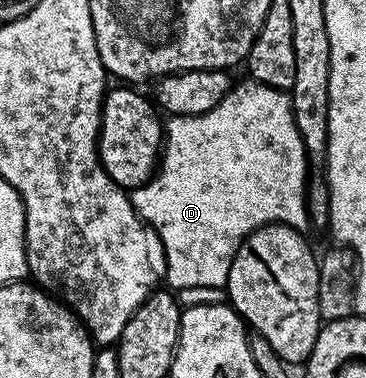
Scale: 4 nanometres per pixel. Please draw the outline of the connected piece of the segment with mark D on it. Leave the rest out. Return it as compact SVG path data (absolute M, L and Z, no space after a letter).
M244 79L227 92L225 99L213 107L205 115L193 115L192 117L171 117L165 125L165 136L161 150L161 160L157 166L157 172L151 180L147 181L139 189L130 190L129 196L133 207L139 213L139 217L161 239L165 259L167 260L166 284L172 290L179 289L219 289L226 286L229 279L229 267L241 247L241 243L253 231L257 231L263 225L288 225L290 229L306 230L309 225L307 215L307 182L309 180L309 158L305 151L305 143L301 143L301 135L297 131L297 123L293 119L290 96L284 90L274 89L263 85L260 81Z

